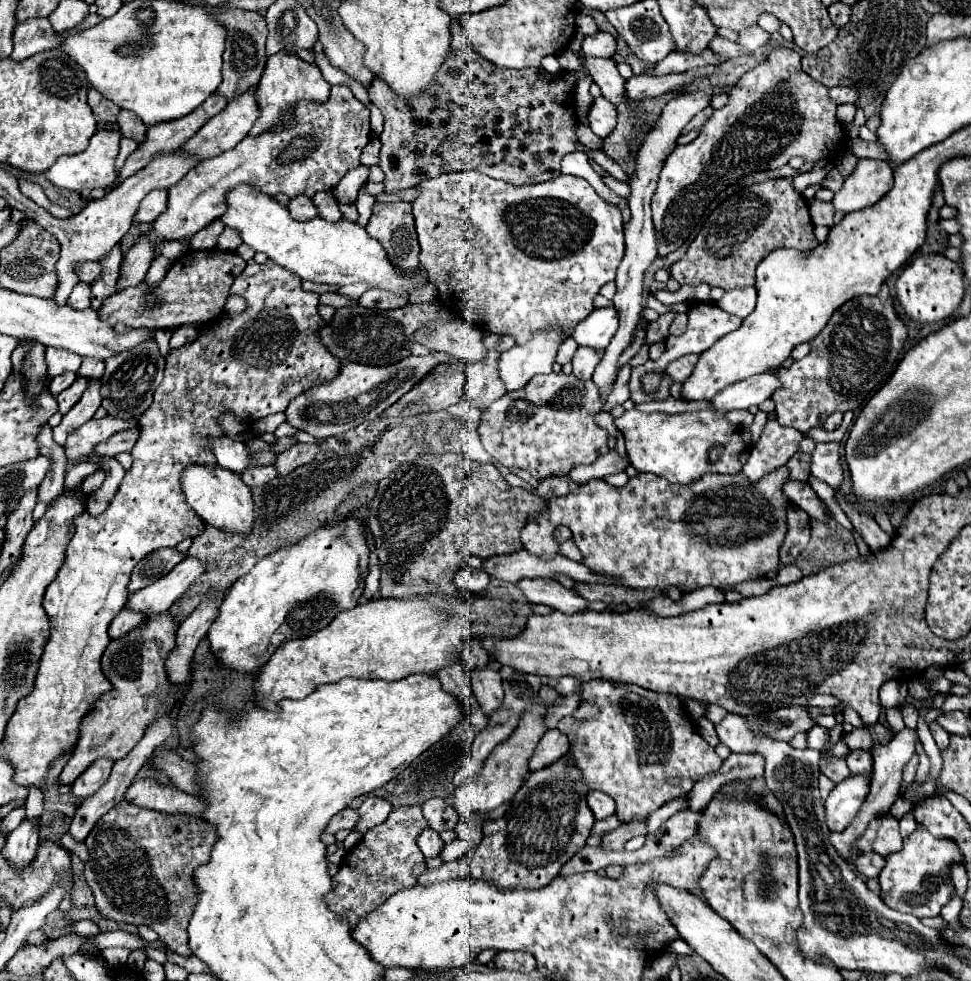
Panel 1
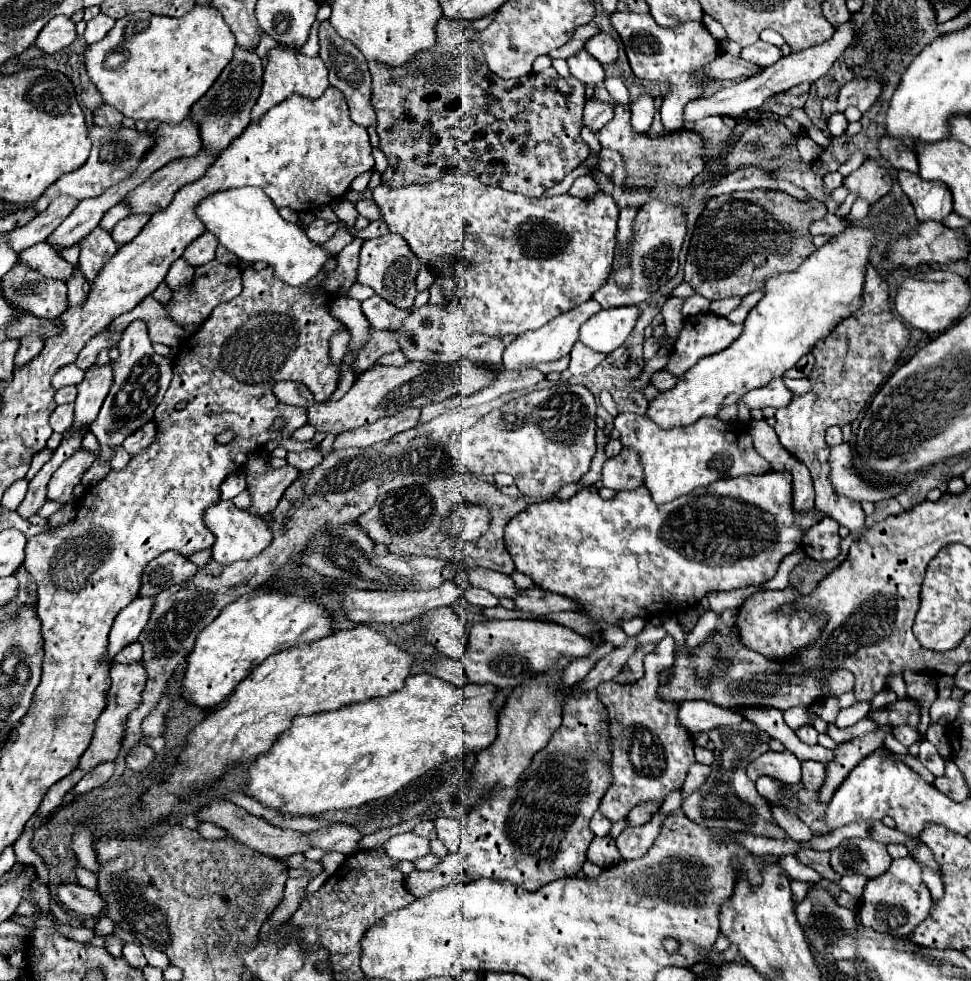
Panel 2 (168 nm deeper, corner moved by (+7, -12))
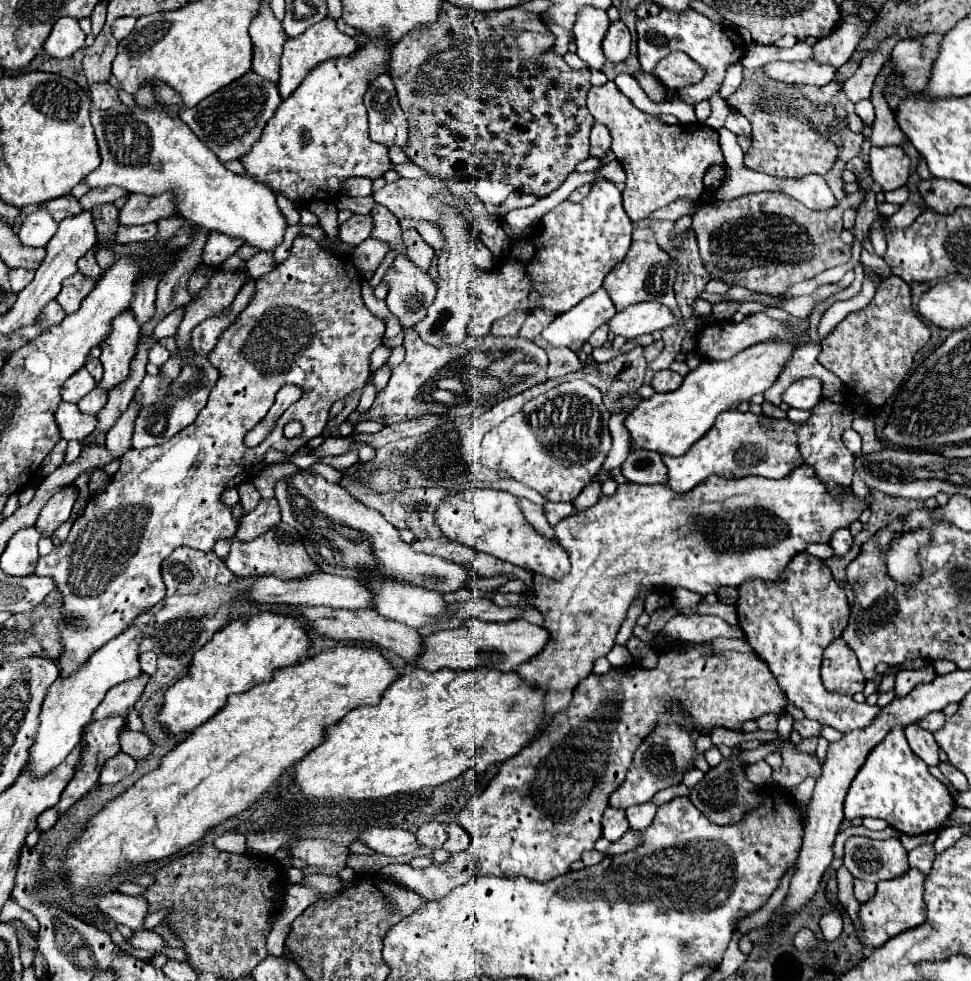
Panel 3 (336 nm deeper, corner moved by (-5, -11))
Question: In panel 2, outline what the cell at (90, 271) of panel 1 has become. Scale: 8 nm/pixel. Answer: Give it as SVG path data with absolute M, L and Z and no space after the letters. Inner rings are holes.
M46 241L36 243L34 247L24 249L18 255L20 263L26 263L28 267L36 269L38 273L52 277L52 279L60 279L60 281L68 281L72 271L76 269L72 263L68 263L66 259L62 259L56 249L52 245L48 245Z

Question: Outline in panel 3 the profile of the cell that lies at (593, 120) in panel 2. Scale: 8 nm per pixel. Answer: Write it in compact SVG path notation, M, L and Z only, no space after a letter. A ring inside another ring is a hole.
M594 124L590 134L590 156L602 158L610 150L610 132L602 124Z

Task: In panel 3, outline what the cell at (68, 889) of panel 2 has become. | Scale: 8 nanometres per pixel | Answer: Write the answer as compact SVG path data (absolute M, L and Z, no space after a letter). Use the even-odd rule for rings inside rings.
M108 894L96 900L96 906L116 924L124 924L134 932L144 930L144 920L148 916L148 900L142 896L124 896L124 894Z

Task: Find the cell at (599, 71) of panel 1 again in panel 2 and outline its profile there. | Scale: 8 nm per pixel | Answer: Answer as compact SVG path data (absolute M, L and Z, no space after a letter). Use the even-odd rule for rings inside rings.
M580 51L578 55L568 59L570 65L570 73L580 79L584 85L598 85L604 81L604 69L600 63L596 63L596 59L592 59L592 55L586 55L586 51Z

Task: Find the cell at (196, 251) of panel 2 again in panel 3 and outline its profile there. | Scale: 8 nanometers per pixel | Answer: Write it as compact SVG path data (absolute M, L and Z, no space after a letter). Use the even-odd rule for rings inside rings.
M210 232L208 242L206 242L206 246L204 246L202 262L210 264L210 266L218 266L220 262L224 262L224 258L236 254L236 250L238 250L242 244L244 244L244 242L240 242L240 238L228 238L226 234Z

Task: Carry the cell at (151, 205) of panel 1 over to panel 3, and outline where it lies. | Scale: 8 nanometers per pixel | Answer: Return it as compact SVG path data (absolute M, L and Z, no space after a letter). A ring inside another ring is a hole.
M144 224L144 226L120 226L120 230L116 230L116 242L118 242L118 244L146 242L146 240L152 240L154 234L156 234L156 224Z

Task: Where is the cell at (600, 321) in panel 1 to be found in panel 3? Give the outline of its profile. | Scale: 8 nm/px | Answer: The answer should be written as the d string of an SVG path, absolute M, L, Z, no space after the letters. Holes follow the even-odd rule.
M642 302L628 306L610 320L610 332L632 340L640 334L652 334L676 324L678 318L660 302Z

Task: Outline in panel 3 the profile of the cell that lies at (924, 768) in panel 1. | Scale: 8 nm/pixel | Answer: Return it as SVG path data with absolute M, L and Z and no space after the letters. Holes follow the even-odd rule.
M912 724L912 726L906 726L906 738L908 738L912 752L920 760L924 760L928 766L938 764L938 744L936 744L932 732L922 730L916 724Z

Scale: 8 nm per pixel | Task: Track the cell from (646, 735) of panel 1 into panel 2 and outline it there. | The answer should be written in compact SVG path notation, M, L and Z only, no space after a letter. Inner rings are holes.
M668 634L654 652L644 657L644 676L636 685L620 685L616 681L604 681L596 693L600 703L608 711L610 731L610 773L612 783L600 801L600 813L606 815L612 825L626 819L628 811L644 801L664 801L672 791L682 789L686 773L694 759L694 745L688 731L678 723L678 705L664 703L656 697L659 674L674 663L675 641Z

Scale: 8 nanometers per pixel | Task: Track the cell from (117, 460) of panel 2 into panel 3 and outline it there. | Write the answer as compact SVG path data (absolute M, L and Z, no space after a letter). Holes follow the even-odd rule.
M124 414L118 418L116 426L106 434L106 446L114 454L122 454L132 448L132 426L134 420L124 420Z

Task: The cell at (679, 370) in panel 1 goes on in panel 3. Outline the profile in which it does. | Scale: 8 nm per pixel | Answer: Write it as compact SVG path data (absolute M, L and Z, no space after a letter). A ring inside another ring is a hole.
M660 370L654 374L650 384L652 384L654 392L674 392L682 384L682 380L684 378L672 370Z

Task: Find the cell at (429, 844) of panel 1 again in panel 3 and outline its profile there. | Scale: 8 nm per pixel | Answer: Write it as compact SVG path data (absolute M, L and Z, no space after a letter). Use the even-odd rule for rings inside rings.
M370 826L364 832L360 832L358 840L362 840L368 848L374 852L386 854L386 856L406 856L418 850L416 836L406 832L406 830L396 830L396 828L378 828Z

